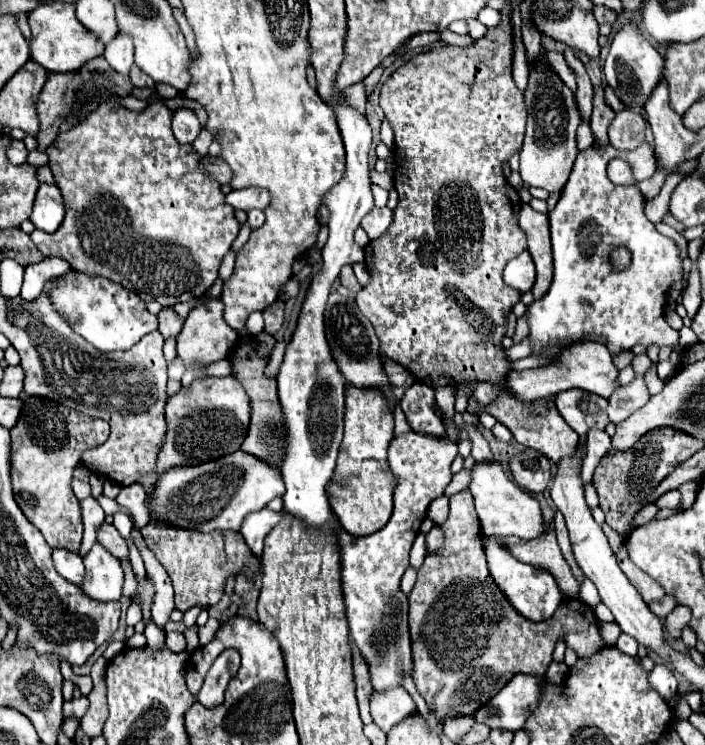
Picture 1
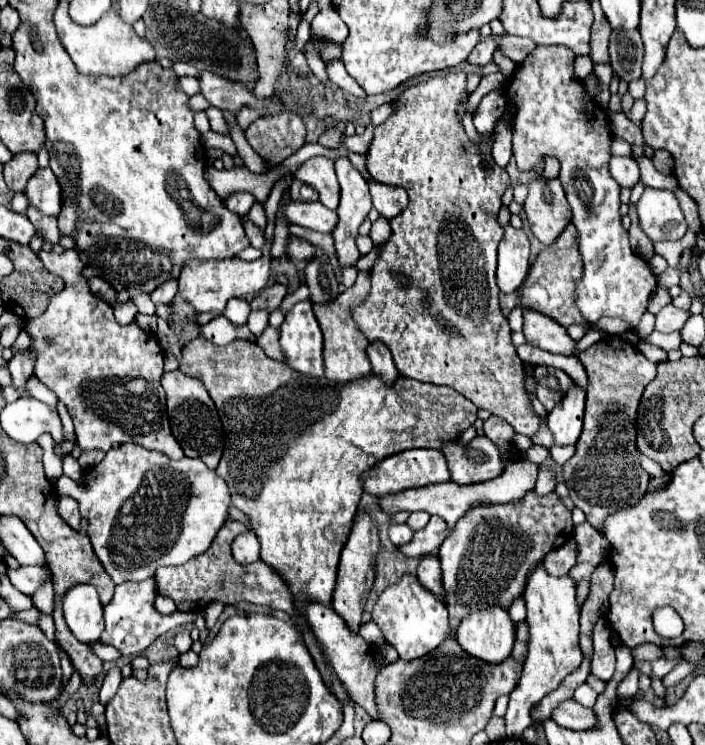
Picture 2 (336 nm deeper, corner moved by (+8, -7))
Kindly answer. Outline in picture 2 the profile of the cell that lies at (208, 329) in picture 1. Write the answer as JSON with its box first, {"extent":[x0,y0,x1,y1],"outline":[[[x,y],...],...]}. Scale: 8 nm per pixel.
{"extent":[178,255,270,313],"outline":[[[264,255],[258,261],[244,261],[238,257],[224,259],[224,261],[212,261],[212,259],[190,259],[190,263],[184,263],[182,273],[178,277],[180,283],[180,295],[186,297],[198,313],[202,311],[224,311],[226,301],[230,297],[244,297],[254,295],[260,289],[266,287],[270,279],[270,259]]]}

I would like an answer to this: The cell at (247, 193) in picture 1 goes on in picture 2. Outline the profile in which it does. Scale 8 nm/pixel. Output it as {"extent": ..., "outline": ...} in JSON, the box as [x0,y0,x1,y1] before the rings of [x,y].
{"extent":[280,201,338,233],"outline":[[[292,201],[286,207],[280,207],[290,223],[308,227],[312,231],[320,233],[332,233],[338,223],[338,213],[332,209],[326,209],[322,203],[300,203]]]}

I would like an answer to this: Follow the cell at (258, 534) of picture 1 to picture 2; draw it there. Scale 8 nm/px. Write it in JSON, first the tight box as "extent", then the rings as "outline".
{"extent":[232,531,260,565],"outline":[[[252,531],[242,533],[232,543],[232,555],[240,565],[248,565],[260,559],[260,543]]]}

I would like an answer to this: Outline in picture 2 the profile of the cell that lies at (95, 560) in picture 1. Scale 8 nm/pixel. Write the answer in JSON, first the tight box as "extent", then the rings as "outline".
{"extent":[62,585,104,643],"outline":[[[74,585],[62,597],[64,619],[72,635],[82,643],[94,643],[104,631],[104,617],[98,593],[92,585]]]}

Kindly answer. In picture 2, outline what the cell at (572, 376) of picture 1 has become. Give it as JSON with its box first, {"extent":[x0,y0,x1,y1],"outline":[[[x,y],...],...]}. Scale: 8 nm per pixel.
{"extent":[522,309,574,355],"outline":[[[522,309],[524,313],[524,335],[530,345],[536,345],[550,353],[570,355],[574,349],[574,341],[568,337],[566,327],[558,325],[554,319],[548,319],[540,311]]]}

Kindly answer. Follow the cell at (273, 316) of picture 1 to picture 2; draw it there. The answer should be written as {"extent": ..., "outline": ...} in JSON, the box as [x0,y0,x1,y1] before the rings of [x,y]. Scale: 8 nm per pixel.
{"extent":[250,283,288,313],"outline":[[[274,283],[274,285],[264,287],[262,291],[258,291],[258,295],[252,299],[250,307],[252,309],[266,309],[268,313],[272,313],[276,307],[280,307],[280,303],[286,297],[286,293],[288,293],[286,285]]]}

